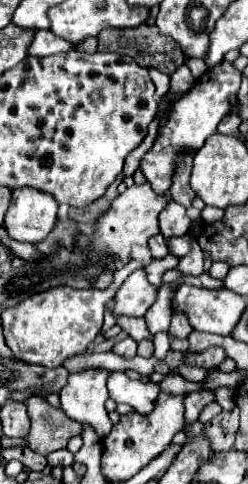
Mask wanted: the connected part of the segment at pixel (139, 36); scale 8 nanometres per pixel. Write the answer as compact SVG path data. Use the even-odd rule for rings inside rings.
M139 25L139 27L133 27L133 29L105 29L105 31L101 31L101 35L97 35L97 39L99 39L97 51L113 51L113 53L129 55L141 67L145 67L145 69L153 67L153 69L167 73L167 75L171 75L185 61L181 47L173 39L169 39L167 35L159 33L159 29L155 25Z

